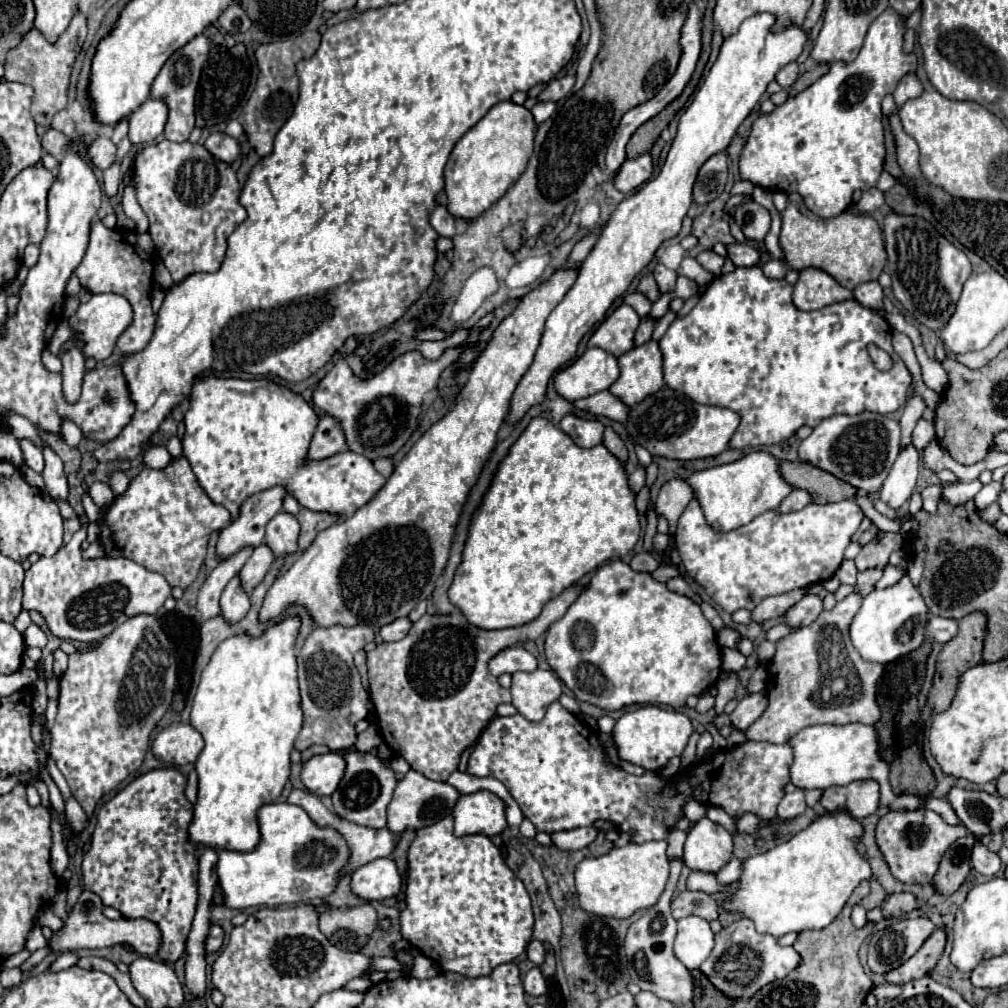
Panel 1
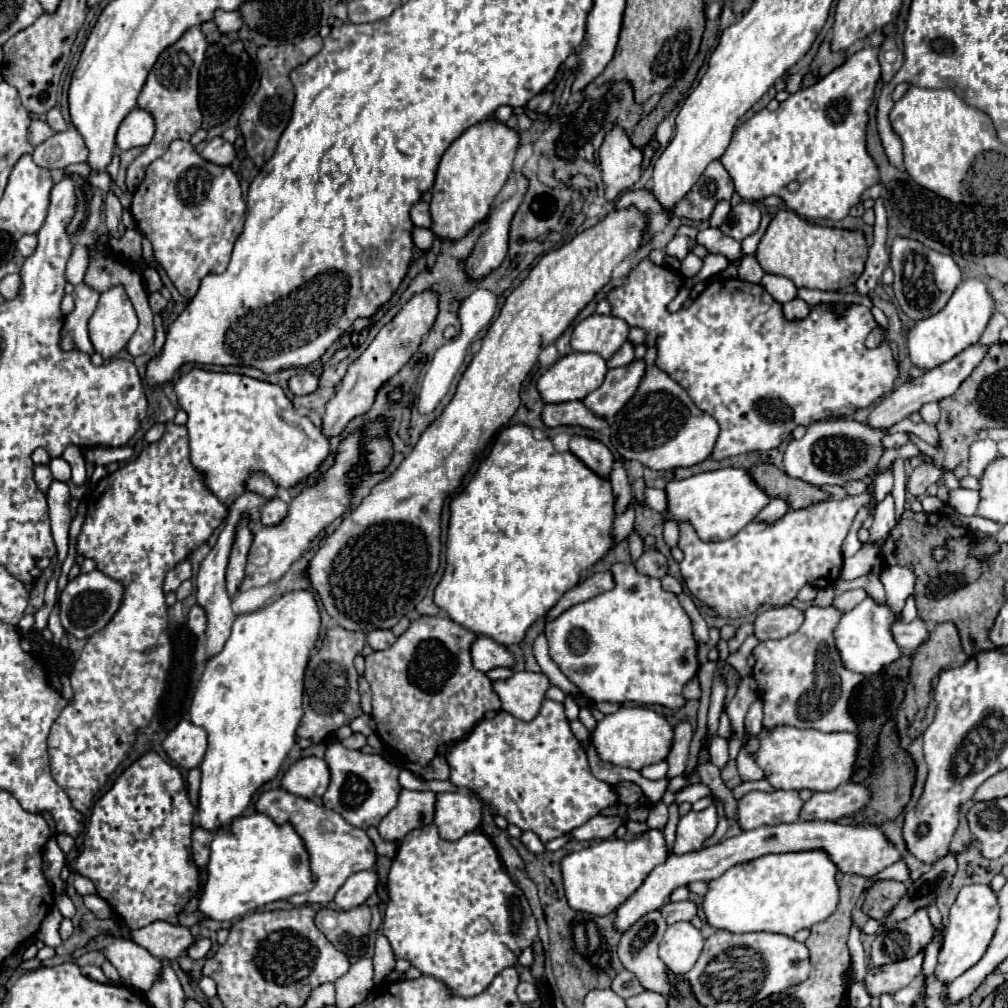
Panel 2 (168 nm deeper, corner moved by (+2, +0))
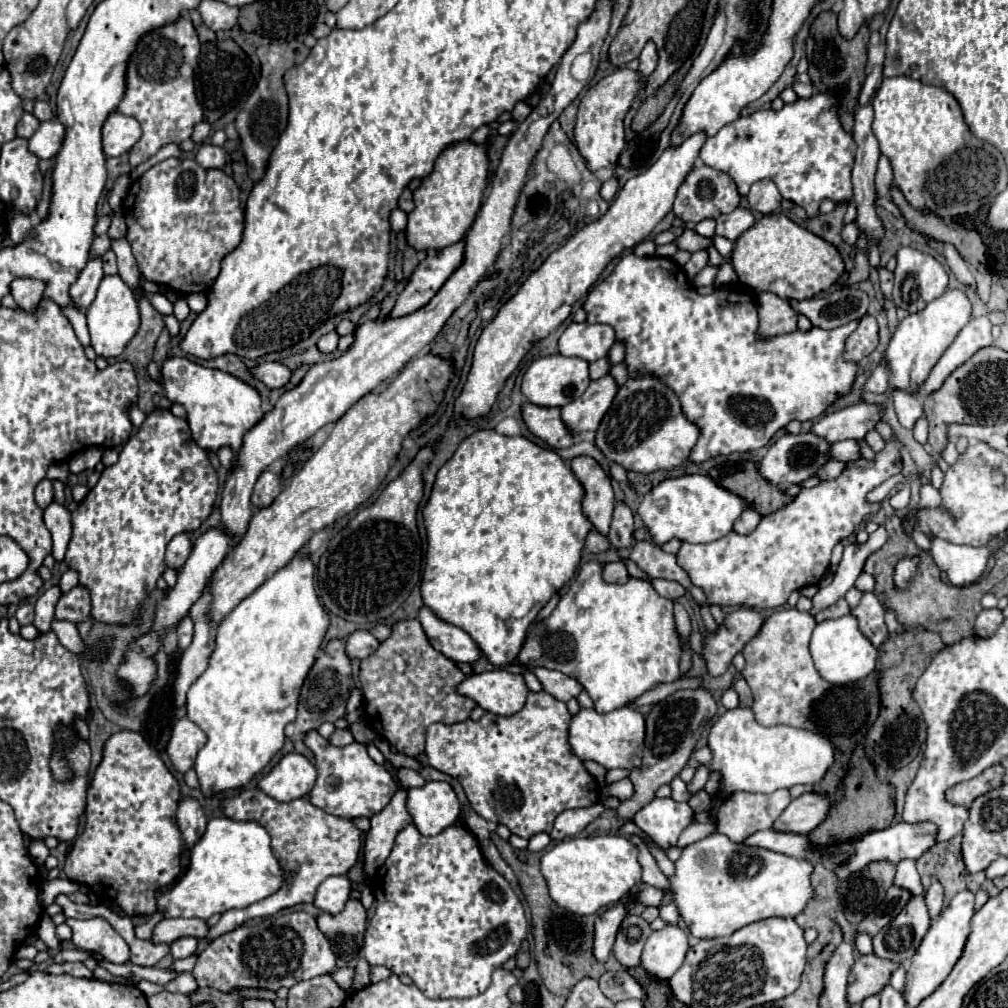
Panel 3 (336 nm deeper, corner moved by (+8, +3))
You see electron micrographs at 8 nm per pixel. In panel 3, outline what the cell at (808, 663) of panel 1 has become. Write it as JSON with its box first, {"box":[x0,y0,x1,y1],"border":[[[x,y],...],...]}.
{"box":[742,608,830,730],"border":[[[796,608],[778,610],[764,618],[758,636],[754,636],[754,640],[750,640],[742,650],[746,658],[742,676],[752,690],[752,712],[762,726],[788,724],[814,730],[814,724],[810,720],[812,704],[830,688],[830,684],[816,672],[812,656],[808,652],[808,642],[814,626],[816,620],[808,612],[800,612]]]}

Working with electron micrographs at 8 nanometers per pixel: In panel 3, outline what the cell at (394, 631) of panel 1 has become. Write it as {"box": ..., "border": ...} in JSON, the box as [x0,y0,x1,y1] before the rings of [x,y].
{"box":[346,630,380,660],"border":[[[356,630],[354,634],[350,634],[346,638],[346,656],[350,660],[364,660],[378,646],[380,646],[380,642],[368,630]]]}

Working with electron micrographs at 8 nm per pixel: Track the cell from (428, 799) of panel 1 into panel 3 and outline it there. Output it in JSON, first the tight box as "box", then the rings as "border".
{"box":[364,790,412,882],"border":[[[398,790],[390,804],[378,812],[372,820],[372,826],[364,840],[364,872],[366,882],[378,872],[378,868],[386,862],[390,848],[394,846],[396,834],[412,824],[412,816],[406,810],[406,790]]]}

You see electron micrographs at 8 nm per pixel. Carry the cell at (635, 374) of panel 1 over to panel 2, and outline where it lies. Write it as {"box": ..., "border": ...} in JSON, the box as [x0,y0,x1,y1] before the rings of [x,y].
{"box":[584,359,646,419],"border":[[[634,359],[624,367],[614,367],[606,373],[604,383],[592,391],[584,403],[600,417],[612,419],[628,399],[638,391],[642,379],[646,375],[646,361]]]}

